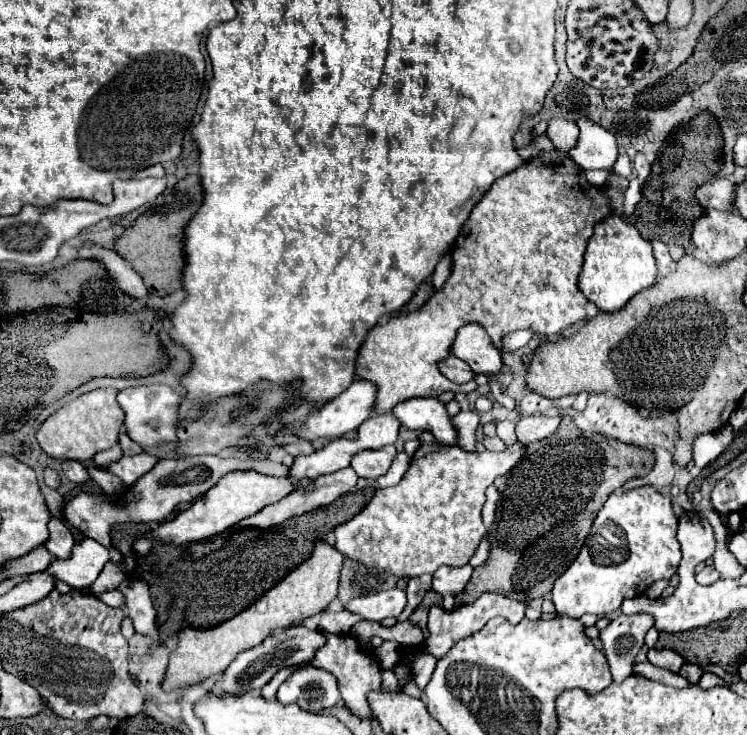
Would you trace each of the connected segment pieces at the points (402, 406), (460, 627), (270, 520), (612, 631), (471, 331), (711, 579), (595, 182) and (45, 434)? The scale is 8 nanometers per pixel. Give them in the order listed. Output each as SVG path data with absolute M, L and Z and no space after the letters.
M425 397L409 399L405 403L399 403L393 409L393 415L407 429L429 431L437 439L437 443L457 445L457 429L453 427L445 403L441 403L439 399L425 399Z
M483 593L475 603L469 603L469 605L461 605L457 609L443 609L439 605L433 605L431 611L429 611L429 639L425 639L425 643L421 647L403 647L403 665L411 667L411 661L413 661L413 655L417 651L427 651L431 655L435 655L437 659L441 659L457 641L461 639L467 639L469 635L475 635L477 631L481 631L481 627L485 627L485 623L493 617L505 617L509 619L509 623L517 625L523 617L525 617L525 611L529 607L529 601L515 601L515 599L509 599L509 597L503 597L503 595L497 595L497 593Z
M345 467L337 473L321 475L317 481L313 481L305 489L297 489L297 491L289 493L285 499L281 499L273 505L267 505L257 515L253 515L249 519L243 519L235 527L261 527L261 529L267 529L267 527L279 525L279 523L287 521L293 515L303 515L303 513L309 513L317 507L333 503L339 495L349 493L355 485L357 485L357 473L351 467Z
M617 615L601 633L599 639L603 643L603 655L609 663L611 675L615 683L623 683L635 669L635 657L643 647L645 633L653 627L653 617L639 615Z
M467 323L457 331L457 339L451 347L451 355L463 359L477 375L497 373L501 369L501 355L493 347L489 335L477 323Z
M705 567L703 571L697 573L697 583L699 585L713 585L719 579L719 573L715 567Z
M585 171L585 179L587 179L587 183L591 183L593 187L605 185L607 177L609 177L607 171Z
M107 387L107 389L95 389L87 395L81 395L55 411L37 431L37 441L41 449L59 461L65 459L75 459L75 461L89 461L93 459L95 453L105 451L117 443L121 421L123 421L123 411L119 403L115 401L117 391Z

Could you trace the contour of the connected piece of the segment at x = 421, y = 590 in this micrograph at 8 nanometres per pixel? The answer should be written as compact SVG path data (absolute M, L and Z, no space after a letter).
M421 575L421 577L413 577L409 579L409 585L407 585L407 605L403 609L403 613L397 617L399 621L407 621L409 615L415 611L415 607L421 603L421 599L425 597L425 593L431 589L431 581L433 577L431 575Z

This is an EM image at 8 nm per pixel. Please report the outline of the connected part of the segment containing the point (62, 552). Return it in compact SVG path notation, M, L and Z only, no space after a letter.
M51 519L49 523L49 531L51 531L51 537L49 537L49 553L55 555L55 559L67 559L73 545L75 545L75 539L73 539L73 533L69 531L69 527L59 521L59 519Z

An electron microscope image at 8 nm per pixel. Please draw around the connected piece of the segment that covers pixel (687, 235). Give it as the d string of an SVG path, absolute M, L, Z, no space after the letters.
M709 111L697 113L691 121L675 127L659 151L651 175L643 185L643 199L635 207L627 223L637 227L647 241L663 241L667 245L691 245L693 219L703 215L695 199L695 189L701 187L723 167L723 139L717 121Z

